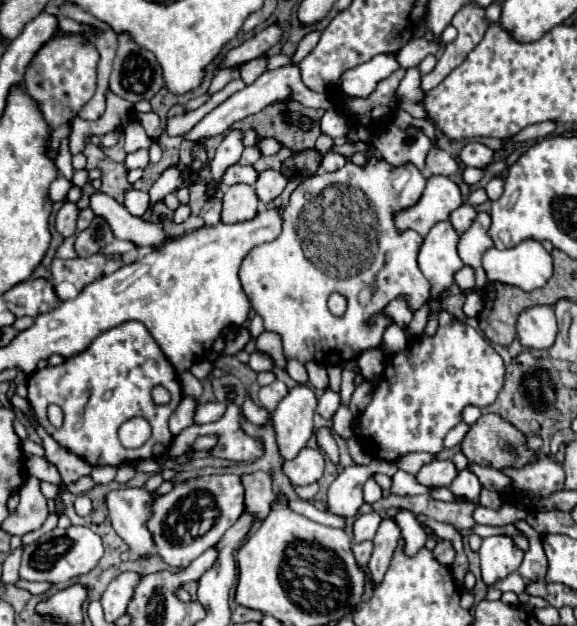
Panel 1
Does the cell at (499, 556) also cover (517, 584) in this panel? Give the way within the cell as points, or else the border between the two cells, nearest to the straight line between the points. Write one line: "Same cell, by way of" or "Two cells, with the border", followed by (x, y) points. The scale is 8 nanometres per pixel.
Two cells, with the border (494, 587), (494, 585), (498, 581), (504, 580), (507, 576), (509, 576), (509, 574), (518, 571)

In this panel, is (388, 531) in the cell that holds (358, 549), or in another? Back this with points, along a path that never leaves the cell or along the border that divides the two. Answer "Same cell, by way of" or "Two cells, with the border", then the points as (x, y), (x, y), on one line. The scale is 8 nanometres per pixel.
Two cells, with the border (365, 570), (373, 553), (374, 544), (372, 541)

